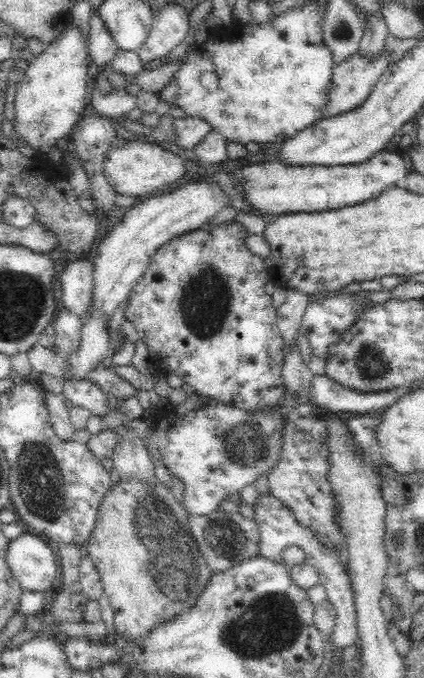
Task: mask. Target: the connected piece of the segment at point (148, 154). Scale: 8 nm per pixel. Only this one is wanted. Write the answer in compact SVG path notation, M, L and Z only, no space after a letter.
M117 136L104 156L103 171L117 193L137 199L161 191L186 174L185 160L172 151L156 143L128 141Z

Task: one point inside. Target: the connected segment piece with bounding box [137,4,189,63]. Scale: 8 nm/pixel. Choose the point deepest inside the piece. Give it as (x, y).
(169, 27)

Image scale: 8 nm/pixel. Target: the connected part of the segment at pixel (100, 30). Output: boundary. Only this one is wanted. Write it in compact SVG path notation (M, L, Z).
M93 9L89 20L88 47L92 63L97 66L99 72L104 71L109 62L113 61L116 51L119 49L112 39L110 31L104 26L98 11Z

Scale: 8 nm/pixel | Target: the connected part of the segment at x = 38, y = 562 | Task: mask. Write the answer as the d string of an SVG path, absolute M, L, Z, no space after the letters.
M28 529L10 541L8 567L23 589L52 593L59 567L49 541Z

